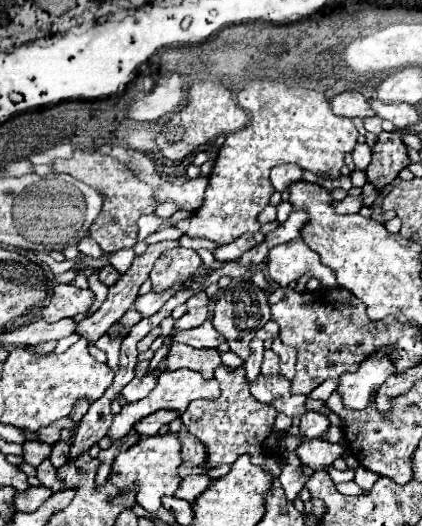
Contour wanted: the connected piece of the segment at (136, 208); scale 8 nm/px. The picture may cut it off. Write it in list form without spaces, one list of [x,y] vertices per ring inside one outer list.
[[[74,150],[72,158],[52,162],[52,170],[70,174],[72,178],[98,190],[100,196],[104,198],[102,214],[90,226],[90,236],[98,242],[102,252],[108,254],[108,252],[116,252],[120,248],[132,248],[136,244],[138,218],[142,214],[152,214],[156,210],[158,202],[152,198],[152,188],[146,182],[140,182],[128,166],[124,166],[122,162],[118,162],[110,156],[94,152],[94,150]]]

